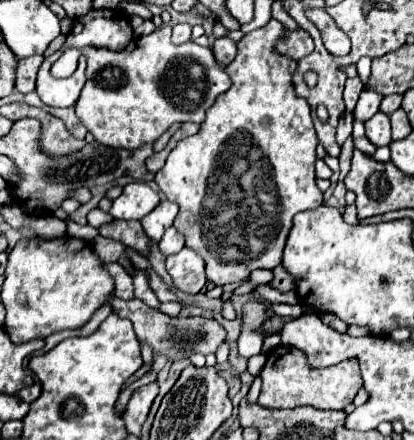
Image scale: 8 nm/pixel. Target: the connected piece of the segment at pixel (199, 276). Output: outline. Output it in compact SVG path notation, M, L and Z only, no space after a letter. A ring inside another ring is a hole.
M182 248L166 260L166 270L174 280L174 286L188 294L198 294L206 284L204 260L192 248Z

